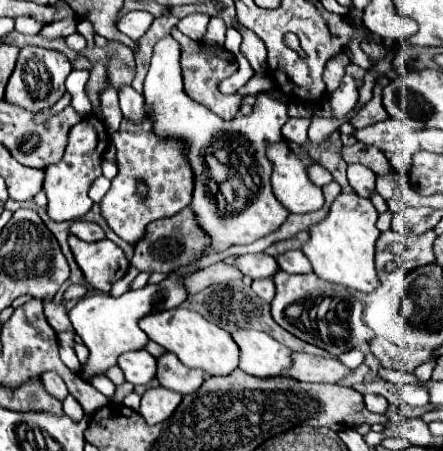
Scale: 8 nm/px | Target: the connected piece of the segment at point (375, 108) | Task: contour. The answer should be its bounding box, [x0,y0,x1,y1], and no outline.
[349,78,389,128]

